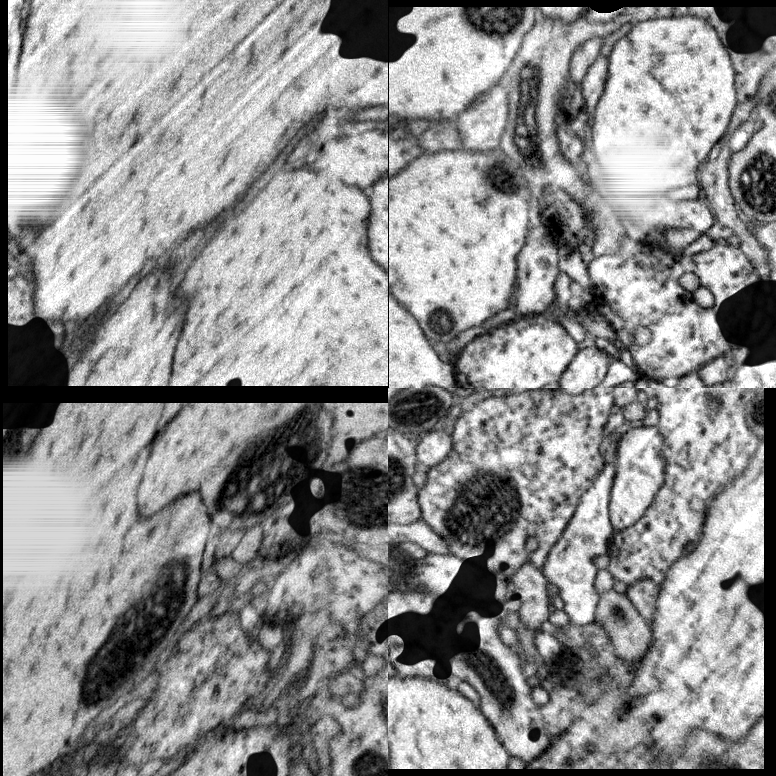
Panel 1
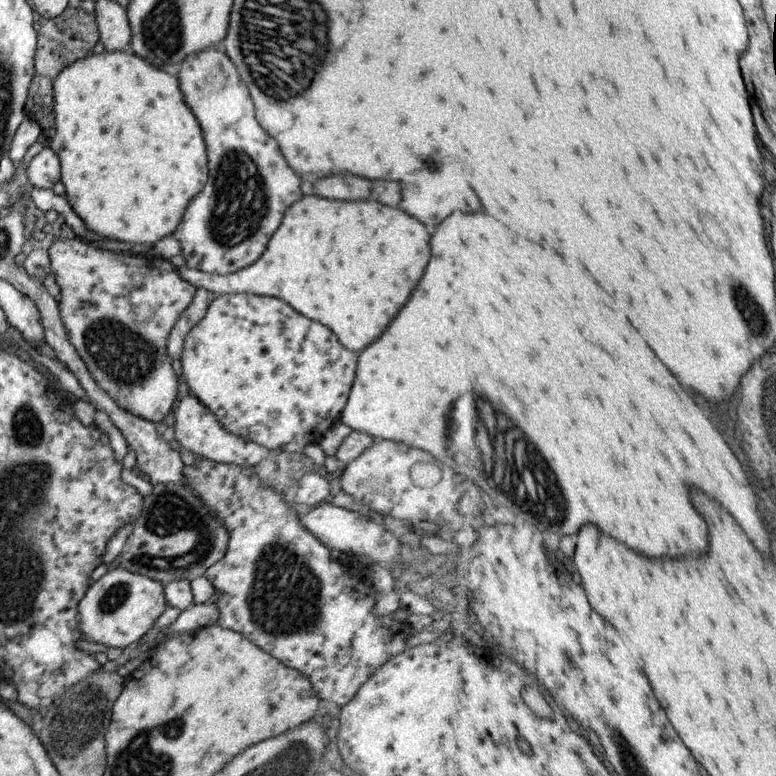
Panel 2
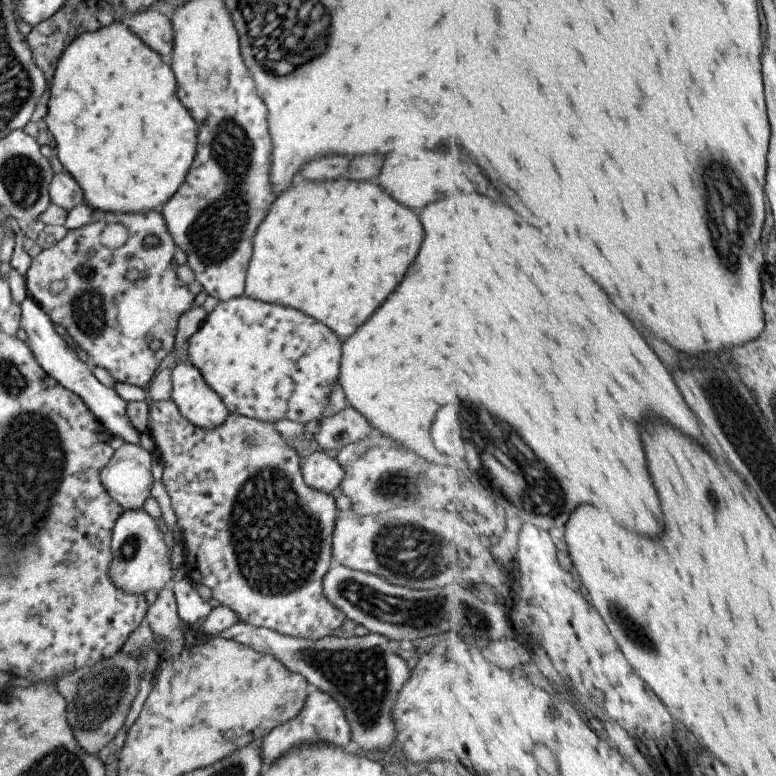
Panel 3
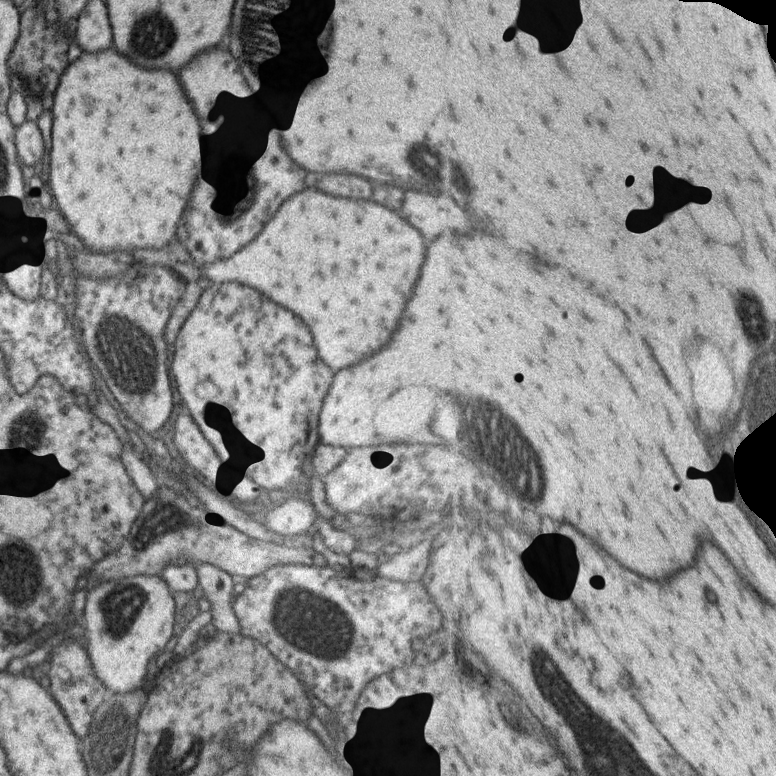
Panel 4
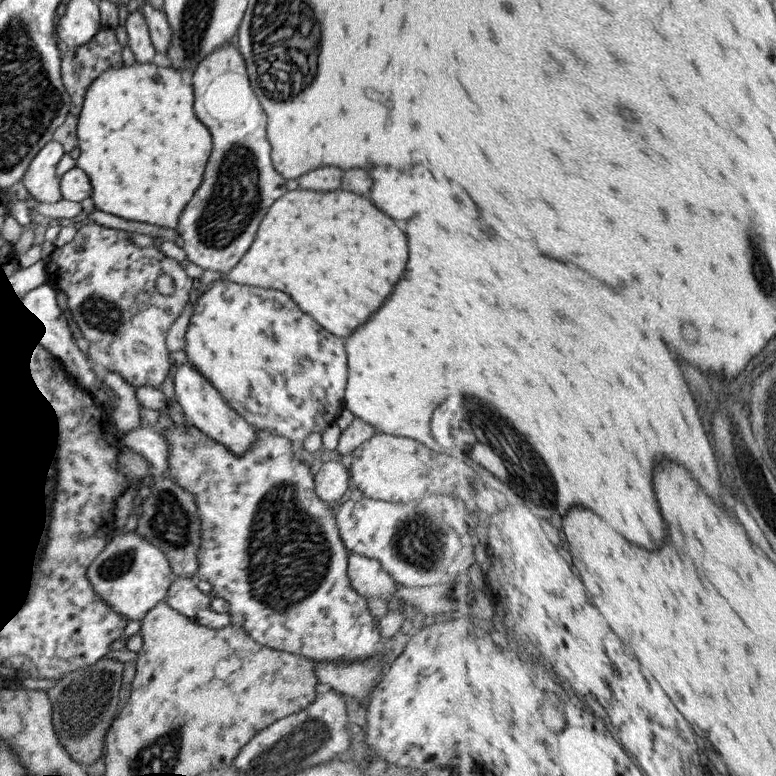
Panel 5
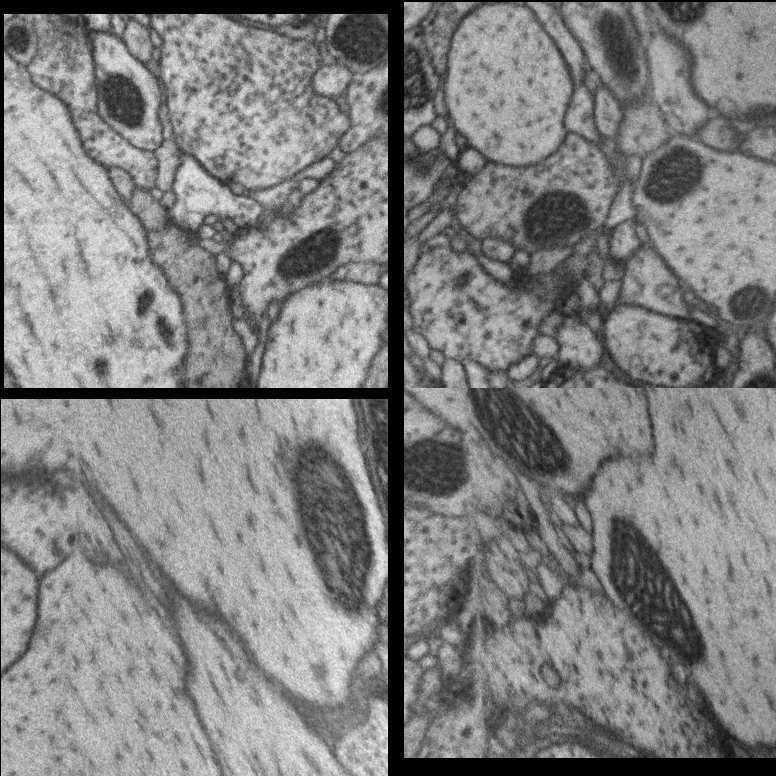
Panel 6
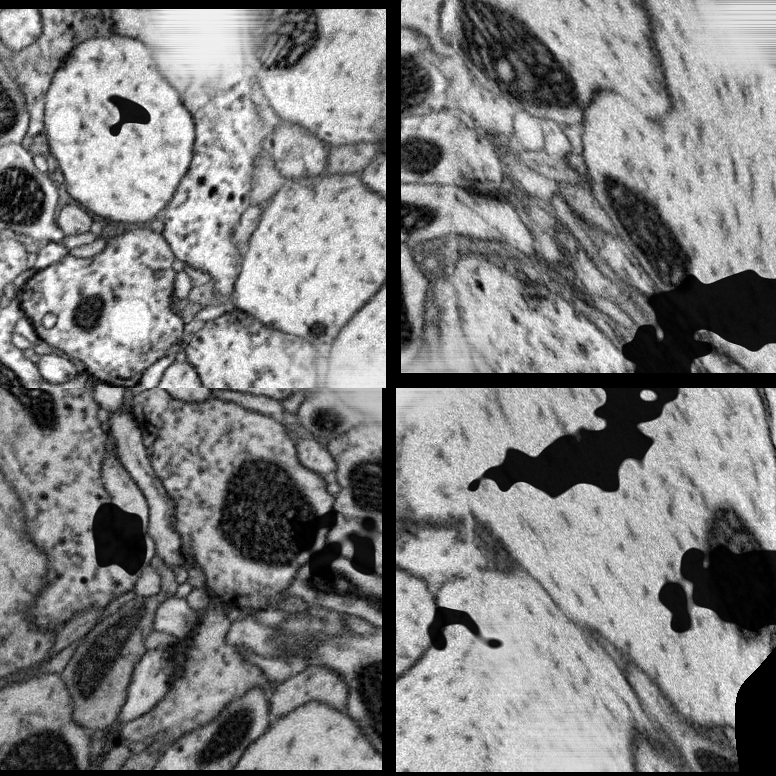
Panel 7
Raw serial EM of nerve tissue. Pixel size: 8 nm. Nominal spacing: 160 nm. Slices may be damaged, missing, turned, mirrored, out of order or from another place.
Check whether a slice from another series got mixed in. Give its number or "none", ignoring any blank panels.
none

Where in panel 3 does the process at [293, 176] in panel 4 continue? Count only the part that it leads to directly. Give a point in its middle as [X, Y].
[225, 194]

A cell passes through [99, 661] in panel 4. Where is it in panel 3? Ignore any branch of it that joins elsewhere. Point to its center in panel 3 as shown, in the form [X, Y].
[139, 558]

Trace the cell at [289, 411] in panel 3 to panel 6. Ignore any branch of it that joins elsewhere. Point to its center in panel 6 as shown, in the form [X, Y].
[675, 353]

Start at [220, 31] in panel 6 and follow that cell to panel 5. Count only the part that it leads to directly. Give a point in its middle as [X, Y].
[273, 549]

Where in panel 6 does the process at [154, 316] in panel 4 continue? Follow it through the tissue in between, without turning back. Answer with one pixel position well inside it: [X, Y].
[481, 321]

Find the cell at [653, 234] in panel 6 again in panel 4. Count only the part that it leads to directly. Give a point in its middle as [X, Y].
[345, 268]

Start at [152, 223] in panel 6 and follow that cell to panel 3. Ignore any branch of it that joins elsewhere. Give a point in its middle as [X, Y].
[98, 697]

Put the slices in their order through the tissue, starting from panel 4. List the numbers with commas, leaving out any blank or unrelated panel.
4, 2, 5, 3, 7, 1, 6

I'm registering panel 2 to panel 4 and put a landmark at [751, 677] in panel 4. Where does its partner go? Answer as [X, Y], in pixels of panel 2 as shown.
[758, 682]

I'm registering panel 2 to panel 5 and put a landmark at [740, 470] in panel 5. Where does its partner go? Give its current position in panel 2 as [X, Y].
[752, 457]

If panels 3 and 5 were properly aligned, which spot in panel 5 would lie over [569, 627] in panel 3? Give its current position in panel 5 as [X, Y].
[576, 620]

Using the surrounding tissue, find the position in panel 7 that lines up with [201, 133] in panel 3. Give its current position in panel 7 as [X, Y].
[200, 149]

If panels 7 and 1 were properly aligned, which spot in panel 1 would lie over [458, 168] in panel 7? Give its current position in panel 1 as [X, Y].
[319, 589]

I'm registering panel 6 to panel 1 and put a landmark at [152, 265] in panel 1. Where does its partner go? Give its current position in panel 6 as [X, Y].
[236, 675]

